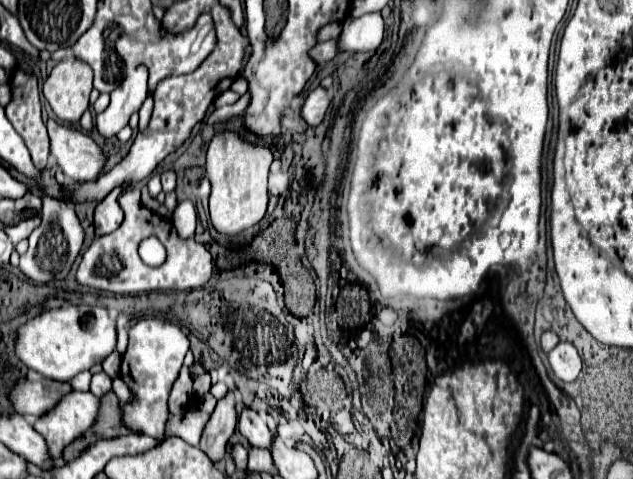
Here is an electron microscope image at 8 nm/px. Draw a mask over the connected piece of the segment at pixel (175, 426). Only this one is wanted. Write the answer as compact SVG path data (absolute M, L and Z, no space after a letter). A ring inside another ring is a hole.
M185 411L181 415L173 415L167 423L167 435L177 435L191 445L199 445L209 417L211 415L205 411Z

